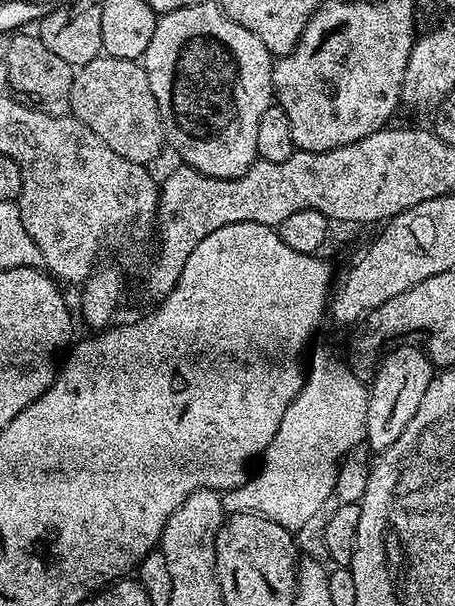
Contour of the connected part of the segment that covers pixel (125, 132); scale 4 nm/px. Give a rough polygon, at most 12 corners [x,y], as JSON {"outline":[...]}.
{"outline":[[144,63],[80,65],[70,113],[115,154],[152,165],[165,128]]}

